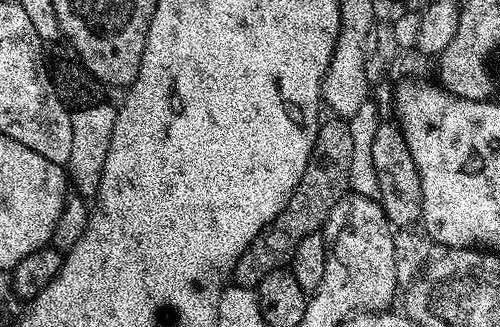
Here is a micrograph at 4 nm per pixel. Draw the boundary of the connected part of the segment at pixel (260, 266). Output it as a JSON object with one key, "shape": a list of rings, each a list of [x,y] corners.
{"shape":[[[325,119],[320,125],[316,135],[316,145],[312,148],[312,157],[308,160],[308,168],[302,174],[302,178],[290,198],[290,202],[260,231],[258,238],[254,238],[254,242],[250,242],[250,246],[242,254],[242,258],[238,258],[238,262],[232,271],[232,280],[235,287],[256,289],[262,282],[262,278],[266,278],[266,274],[274,274],[274,270],[280,268],[280,260],[284,260],[291,265],[292,255],[298,246],[298,242],[302,242],[302,238],[306,238],[310,234],[320,232],[323,229],[326,218],[330,218],[330,210],[334,210],[336,203],[349,191],[350,161],[354,154],[354,138],[350,138],[347,119],[331,119]]]}

